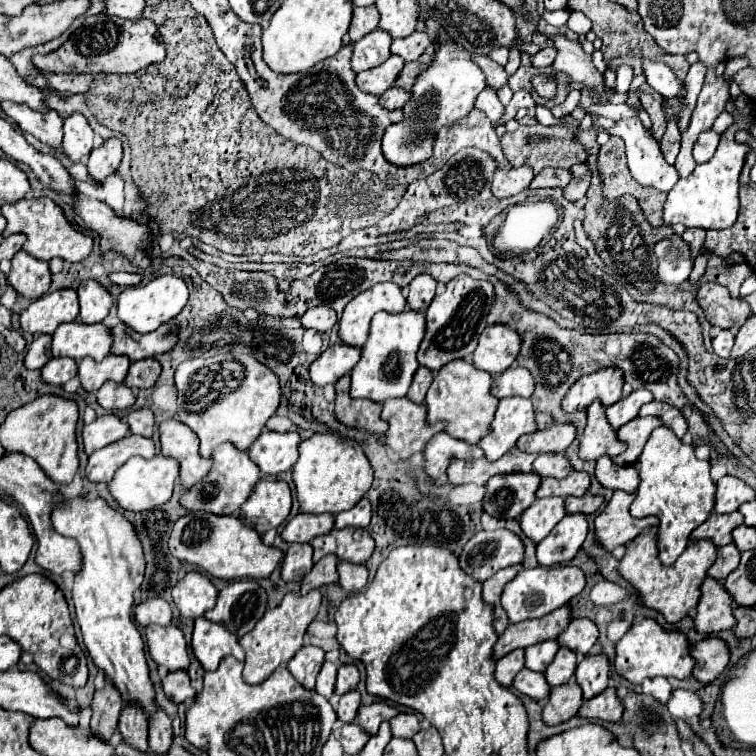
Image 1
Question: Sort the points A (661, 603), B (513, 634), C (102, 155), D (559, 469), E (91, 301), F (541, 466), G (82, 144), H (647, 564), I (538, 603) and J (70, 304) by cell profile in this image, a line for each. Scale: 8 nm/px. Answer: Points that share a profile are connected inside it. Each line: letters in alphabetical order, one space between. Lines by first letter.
A H
B
C
D F
E
G
I
J

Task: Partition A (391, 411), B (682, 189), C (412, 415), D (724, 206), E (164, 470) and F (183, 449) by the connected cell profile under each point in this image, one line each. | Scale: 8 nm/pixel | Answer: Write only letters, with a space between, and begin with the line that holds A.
A C
B D
E
F

